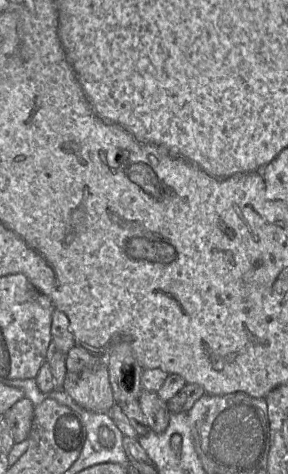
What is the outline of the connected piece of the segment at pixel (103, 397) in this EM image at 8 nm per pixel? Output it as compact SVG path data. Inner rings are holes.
M106 363L83 369L80 372L67 372L63 390L82 408L95 413L109 413L114 404L113 391L109 381Z

